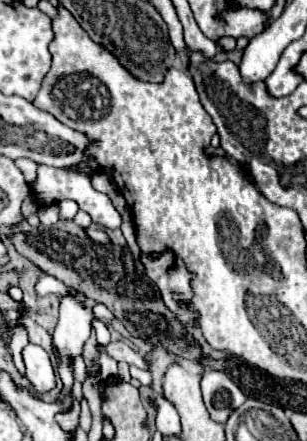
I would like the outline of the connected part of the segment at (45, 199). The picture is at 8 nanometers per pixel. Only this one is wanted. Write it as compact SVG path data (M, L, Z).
M39 165L37 169L37 179L31 183L31 197L37 205L57 205L63 199L71 199L79 205L81 211L91 215L91 221L99 227L105 229L119 229L121 227L121 215L117 213L117 209L113 207L111 199L97 191L91 185L91 179L81 175L81 173L73 173L73 171L63 171L63 169L55 169L55 167L47 167L47 165Z

